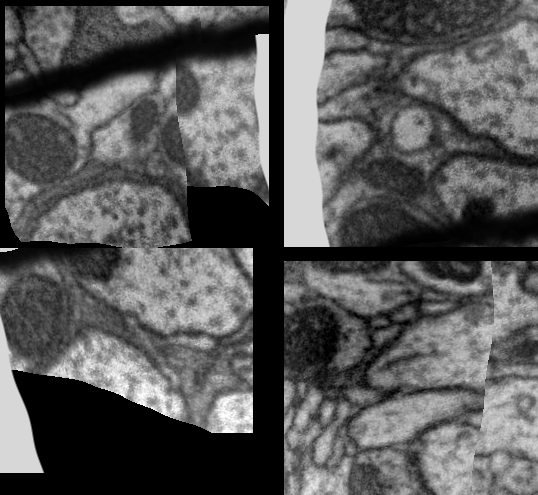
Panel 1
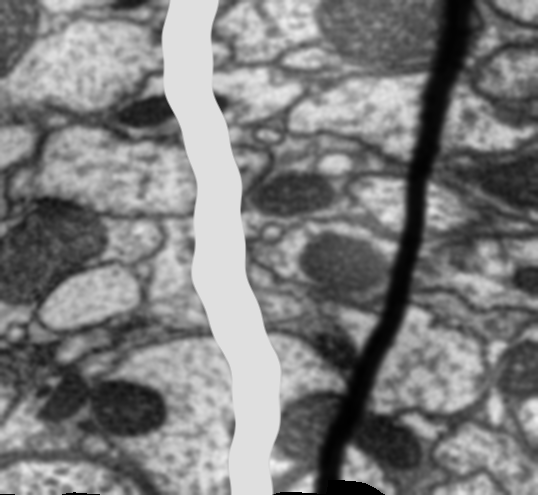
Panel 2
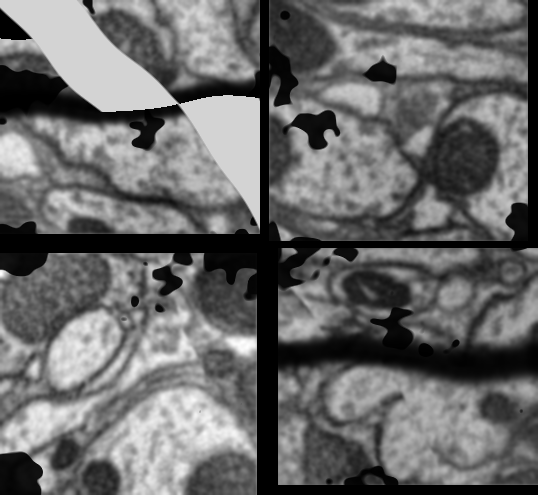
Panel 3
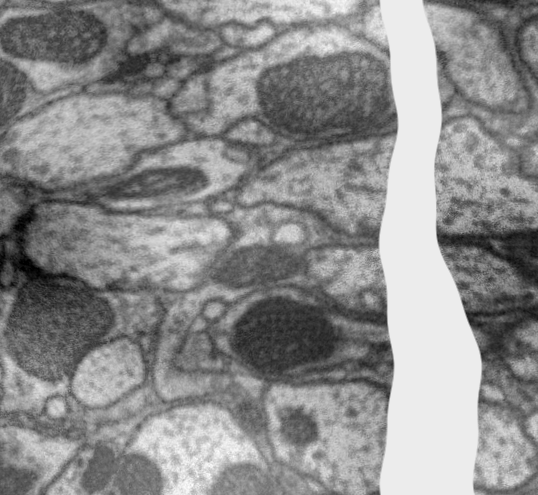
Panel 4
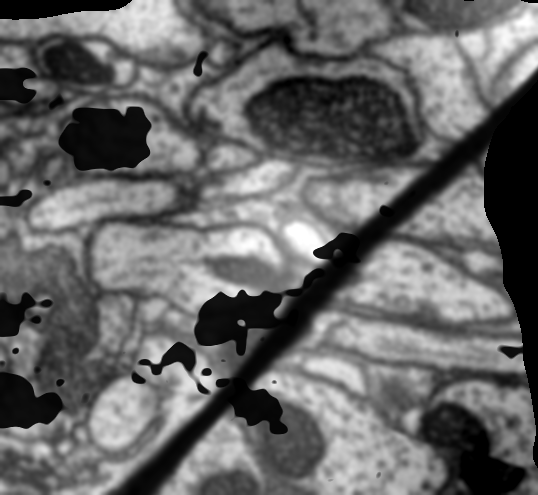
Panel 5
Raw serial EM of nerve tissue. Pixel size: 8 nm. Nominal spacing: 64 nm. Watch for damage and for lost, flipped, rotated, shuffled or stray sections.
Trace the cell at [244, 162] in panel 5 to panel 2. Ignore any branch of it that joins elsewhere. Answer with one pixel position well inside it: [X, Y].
[306, 59]

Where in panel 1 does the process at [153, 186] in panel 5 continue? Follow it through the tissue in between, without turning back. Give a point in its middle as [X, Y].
[392, 423]

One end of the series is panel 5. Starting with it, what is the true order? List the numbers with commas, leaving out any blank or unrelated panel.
5, 3, 1, 4, 2

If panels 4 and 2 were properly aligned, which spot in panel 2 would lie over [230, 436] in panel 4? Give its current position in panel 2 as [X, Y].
[308, 363]

